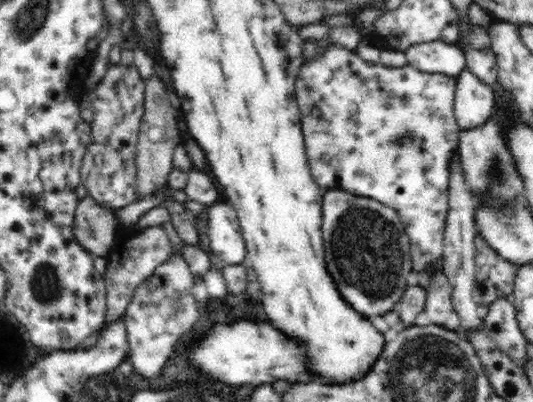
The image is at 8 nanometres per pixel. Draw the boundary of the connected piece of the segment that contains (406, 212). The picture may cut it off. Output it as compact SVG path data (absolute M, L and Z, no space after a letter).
M327 44L324 49L321 48L319 50L319 54L315 58L303 61L297 75L295 98L300 111L305 152L312 178L323 191L340 188L355 196L371 198L385 206L394 208L405 225L405 232L410 241L410 262L408 267L415 272L422 271L428 264L441 260L444 252L445 220L447 218L447 210L449 210L450 163L453 152L458 151L458 139L460 136L460 129L454 118L454 94L455 77L447 76L443 73L423 72L409 64L397 68L386 67L381 63L373 64L363 60L355 51L347 50L334 44Z

